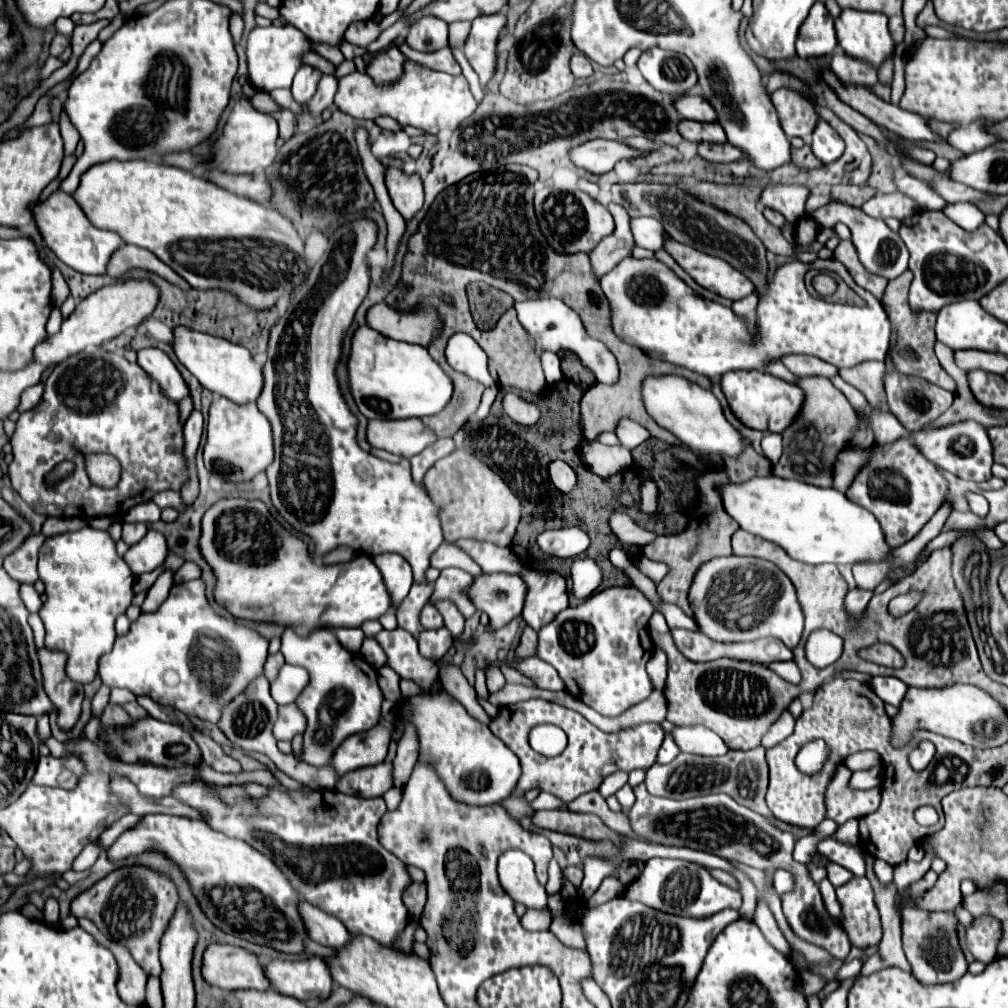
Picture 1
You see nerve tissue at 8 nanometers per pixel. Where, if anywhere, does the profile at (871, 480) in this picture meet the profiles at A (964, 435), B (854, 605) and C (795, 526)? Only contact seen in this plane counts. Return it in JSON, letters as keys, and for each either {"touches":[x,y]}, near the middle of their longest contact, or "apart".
{"A":{"touches":[922,453]},"B":"apart","C":{"touches":[874,517]}}

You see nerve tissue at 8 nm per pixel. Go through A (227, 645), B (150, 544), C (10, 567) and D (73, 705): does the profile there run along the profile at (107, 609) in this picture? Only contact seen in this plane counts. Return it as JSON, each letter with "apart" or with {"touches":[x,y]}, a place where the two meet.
{"A":{"touches":[102,655]},"B":{"touches":[129,567]},"C":{"touches":[37,558]},"D":{"touches":[66,664]}}

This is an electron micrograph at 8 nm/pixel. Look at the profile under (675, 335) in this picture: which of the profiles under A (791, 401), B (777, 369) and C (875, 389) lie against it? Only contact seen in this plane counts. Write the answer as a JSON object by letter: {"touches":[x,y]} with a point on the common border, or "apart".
{"A":{"touches":[742,369]},"B":{"touches":[770,362]},"C":{"touches":[861,363]}}

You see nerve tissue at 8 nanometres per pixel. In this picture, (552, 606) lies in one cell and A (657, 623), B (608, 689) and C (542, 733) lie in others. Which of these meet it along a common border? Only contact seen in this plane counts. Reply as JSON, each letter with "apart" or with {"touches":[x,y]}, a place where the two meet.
{"A":"apart","B":{"touches":[553,617]},"C":"apart"}

